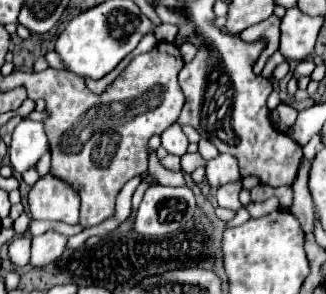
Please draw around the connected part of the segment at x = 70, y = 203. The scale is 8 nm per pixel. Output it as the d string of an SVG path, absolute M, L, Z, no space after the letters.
M52 172L40 176L32 186L28 204L34 220L60 220L66 224L78 224L80 196L68 182Z

